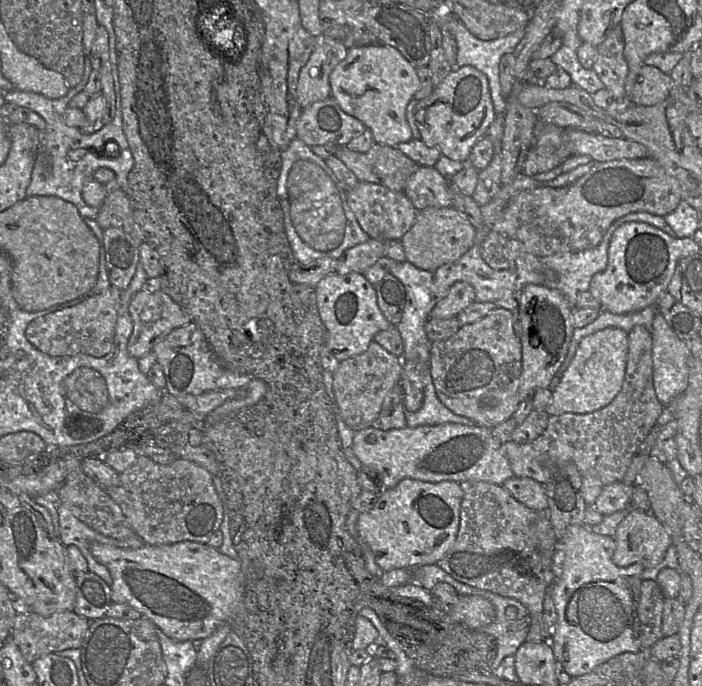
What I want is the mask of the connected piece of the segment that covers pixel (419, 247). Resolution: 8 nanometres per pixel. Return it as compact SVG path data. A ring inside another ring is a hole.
M430 207L419 210L413 227L401 239L408 262L416 267L435 271L444 264L462 257L475 243L476 229L457 209Z

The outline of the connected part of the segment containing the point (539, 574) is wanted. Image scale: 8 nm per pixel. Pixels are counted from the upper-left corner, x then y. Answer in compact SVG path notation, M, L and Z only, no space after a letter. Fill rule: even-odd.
M487 482L459 484L463 491L463 499L457 536L452 547L436 565L460 583L520 601L527 608L530 617L526 641L545 641L544 598L557 579L557 553L555 557L544 556L536 546L536 537L531 532L531 524L538 517L538 512L515 499L502 485Z

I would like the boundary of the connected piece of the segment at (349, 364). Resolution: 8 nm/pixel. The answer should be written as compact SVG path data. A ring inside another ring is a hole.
M375 340L364 353L340 362L333 373L333 392L335 406L344 423L354 432L373 428L372 424L381 413L385 397L400 384L402 370L402 359L389 353Z

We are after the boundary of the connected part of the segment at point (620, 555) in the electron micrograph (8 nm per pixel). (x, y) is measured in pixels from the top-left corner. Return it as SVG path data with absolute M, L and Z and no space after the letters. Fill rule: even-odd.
M631 507L619 523L613 537L616 550L613 562L620 567L639 563L645 569L658 565L672 545L672 539L664 526L651 512Z

